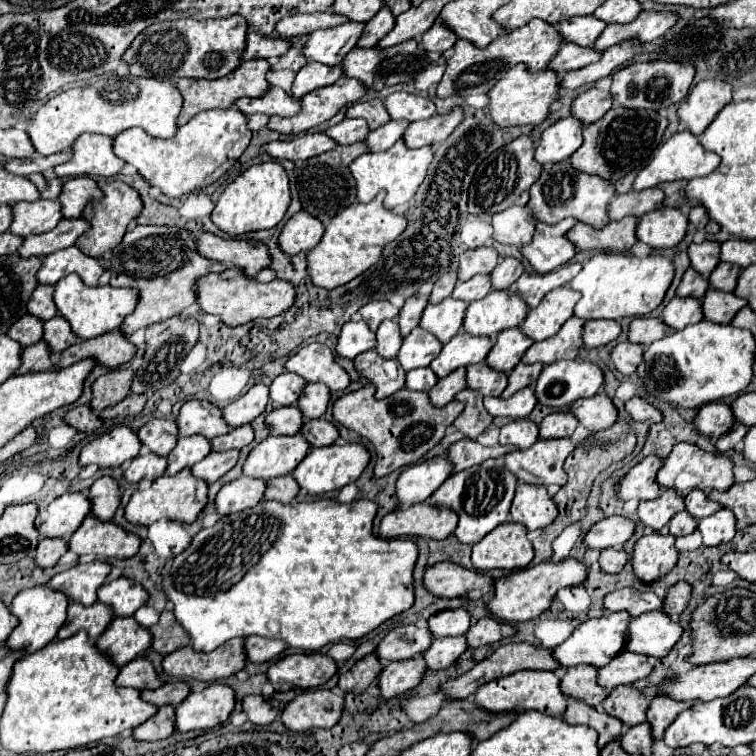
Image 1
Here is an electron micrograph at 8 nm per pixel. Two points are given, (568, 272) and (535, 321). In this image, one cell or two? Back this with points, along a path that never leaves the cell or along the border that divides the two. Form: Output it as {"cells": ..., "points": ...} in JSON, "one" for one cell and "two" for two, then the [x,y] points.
{"cells":"two","points":[[529,309],[538,307],[542,299],[550,291],[567,285]]}

